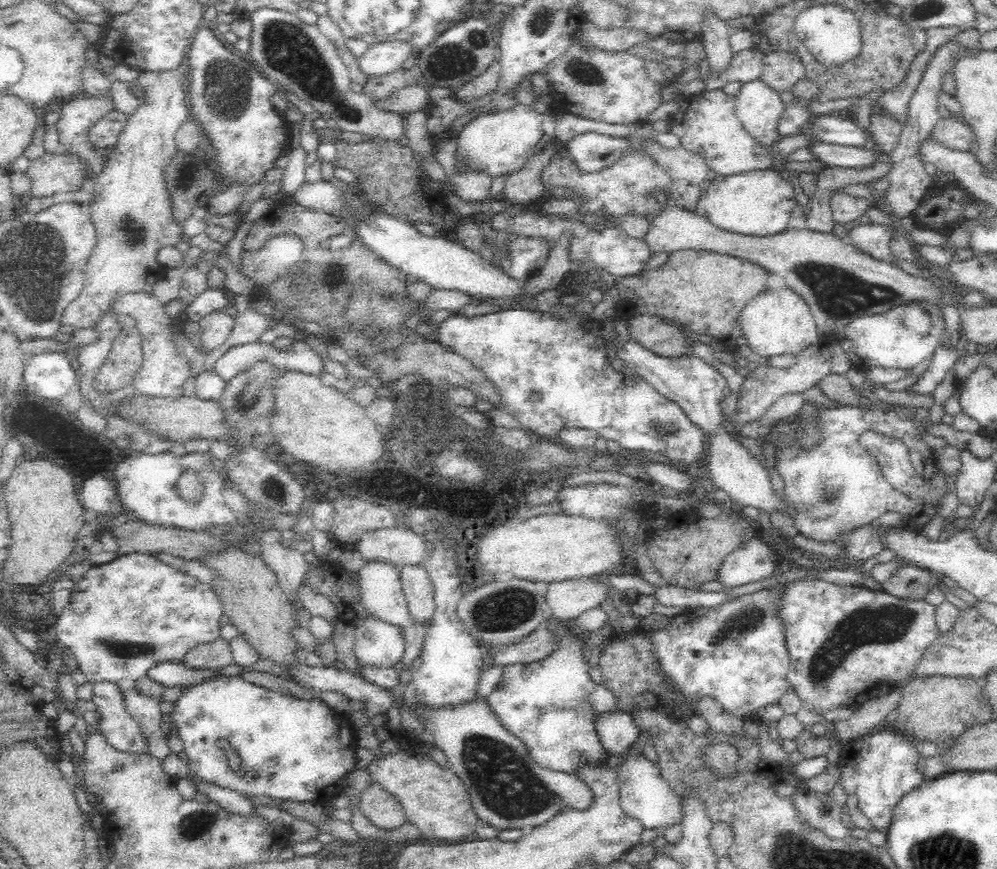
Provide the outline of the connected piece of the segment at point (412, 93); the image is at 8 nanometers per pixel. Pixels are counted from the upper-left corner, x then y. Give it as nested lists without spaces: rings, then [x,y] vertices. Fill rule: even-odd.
[[[411,85],[383,99],[372,100],[372,97],[369,97],[369,101],[378,110],[406,116],[409,113],[425,108],[429,102],[429,90],[419,85]]]

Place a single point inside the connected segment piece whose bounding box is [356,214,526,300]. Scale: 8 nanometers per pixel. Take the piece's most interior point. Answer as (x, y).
(437, 260)

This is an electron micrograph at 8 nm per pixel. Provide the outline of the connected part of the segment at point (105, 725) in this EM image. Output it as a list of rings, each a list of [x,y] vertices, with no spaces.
[[[92,681],[93,697],[91,698],[100,711],[100,722],[98,727],[108,739],[108,743],[121,752],[132,752],[133,754],[146,754],[148,747],[140,734],[137,722],[132,715],[125,709],[124,687],[126,684],[120,684],[112,681]]]

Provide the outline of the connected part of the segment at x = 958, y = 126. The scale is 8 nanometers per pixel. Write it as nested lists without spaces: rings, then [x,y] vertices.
[[[940,115],[929,138],[950,150],[970,151],[975,149],[976,139],[971,127],[955,116]]]

